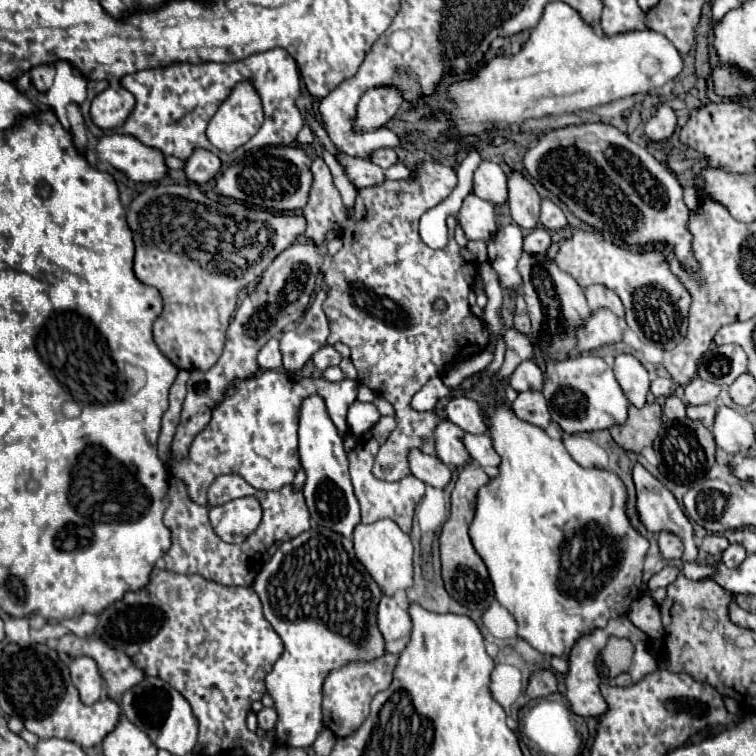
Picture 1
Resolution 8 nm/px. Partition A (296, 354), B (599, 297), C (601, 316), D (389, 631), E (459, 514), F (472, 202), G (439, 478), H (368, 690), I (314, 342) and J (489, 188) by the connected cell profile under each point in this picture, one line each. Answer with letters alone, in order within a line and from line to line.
A I
B
C
D
E
F
G
H
J

